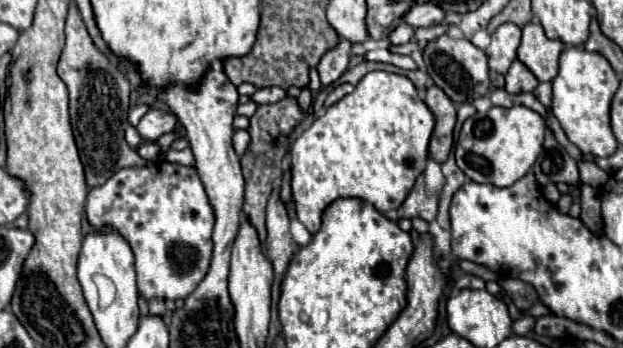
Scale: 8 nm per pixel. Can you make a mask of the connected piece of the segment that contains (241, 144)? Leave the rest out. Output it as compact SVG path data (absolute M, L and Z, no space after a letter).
M237 130L235 134L233 134L233 146L235 146L235 152L241 156L245 150L247 150L247 146L249 146L249 134L247 134L247 130Z

